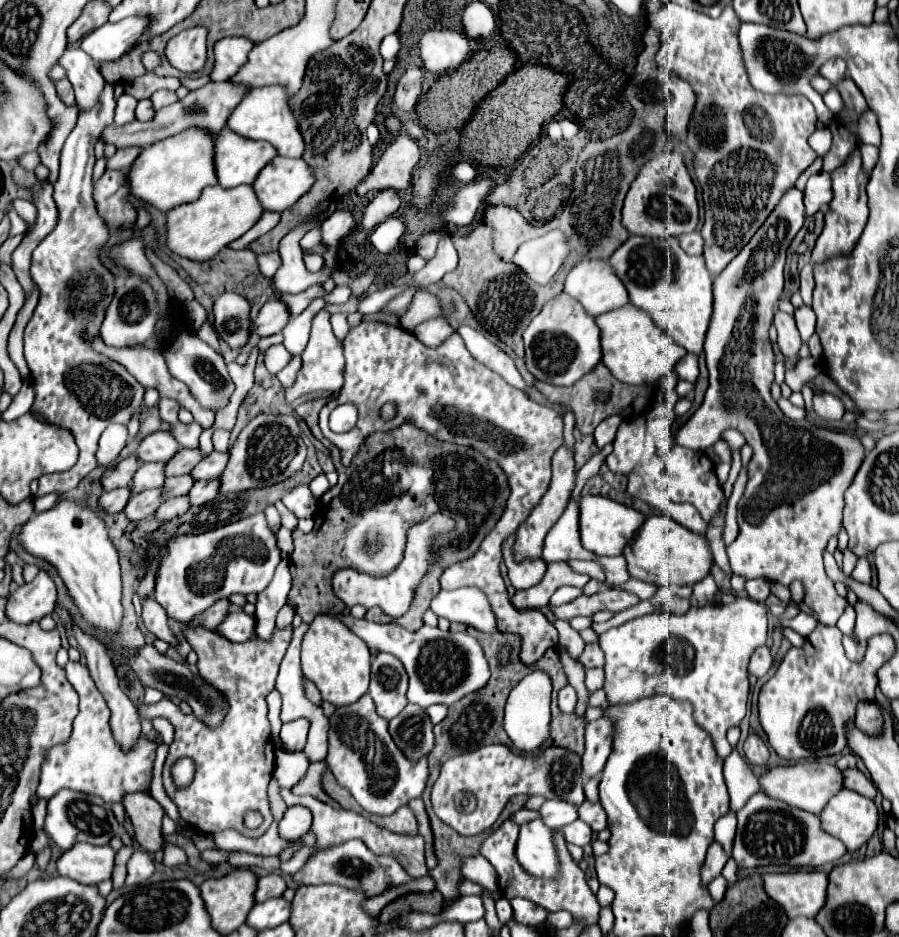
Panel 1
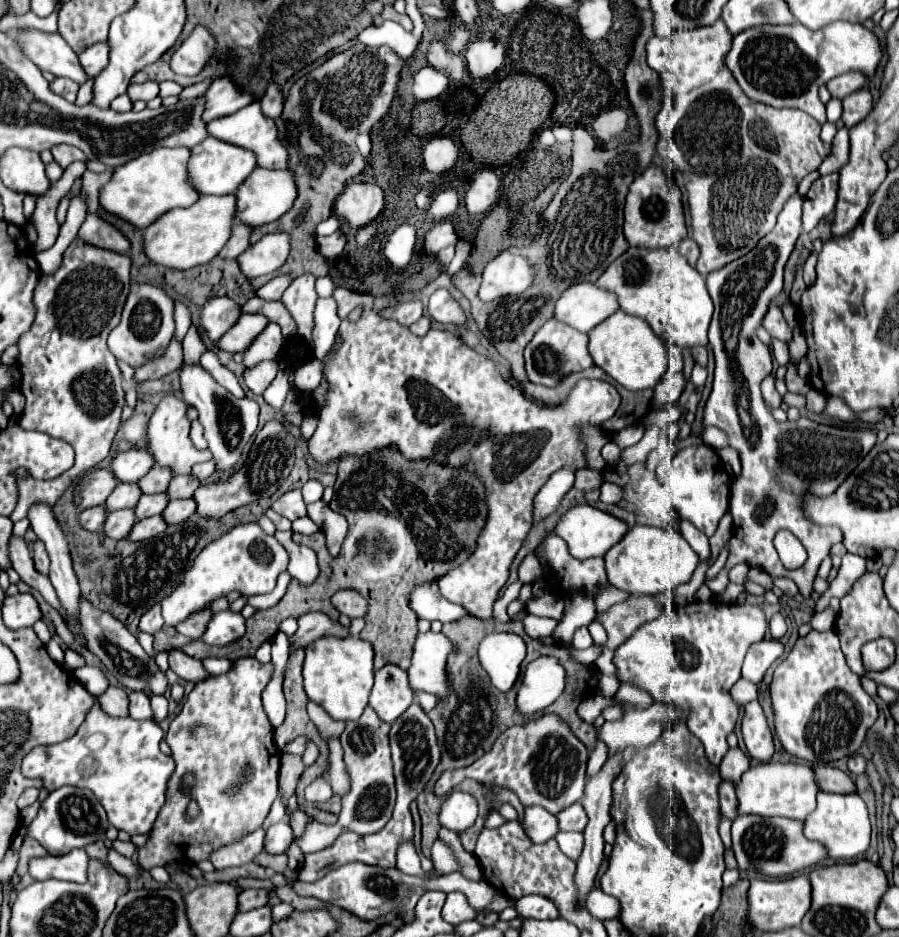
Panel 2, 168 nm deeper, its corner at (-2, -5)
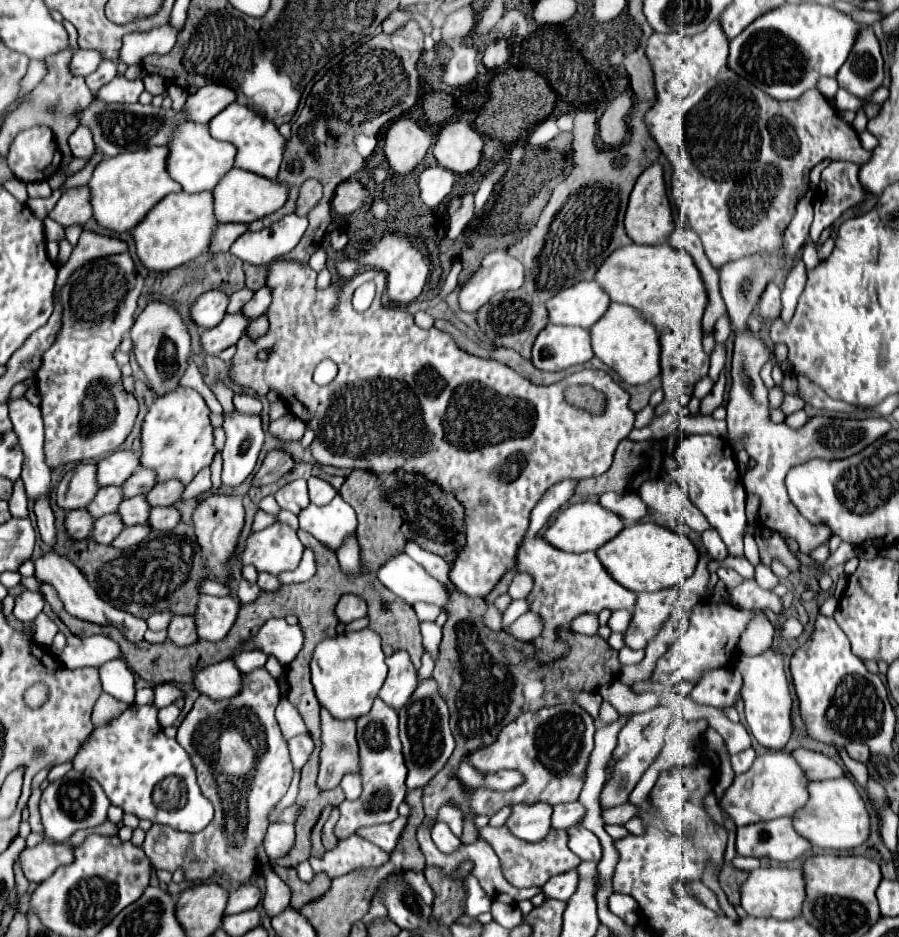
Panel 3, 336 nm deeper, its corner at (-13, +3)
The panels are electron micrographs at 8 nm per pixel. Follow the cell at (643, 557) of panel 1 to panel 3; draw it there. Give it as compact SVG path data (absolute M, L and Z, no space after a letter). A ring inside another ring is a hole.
M637 522L623 528L613 540L597 548L595 554L601 564L605 564L609 576L635 594L657 592L661 588L683 584L683 580L693 574L699 560L699 552L689 538L651 522Z

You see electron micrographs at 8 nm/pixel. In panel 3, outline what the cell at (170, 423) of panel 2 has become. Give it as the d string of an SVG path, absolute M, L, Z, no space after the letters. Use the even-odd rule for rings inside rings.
M181 386L151 404L141 426L139 464L153 470L159 484L165 480L179 480L187 486L201 468L211 464L213 456L213 426L209 422L209 408L199 392Z

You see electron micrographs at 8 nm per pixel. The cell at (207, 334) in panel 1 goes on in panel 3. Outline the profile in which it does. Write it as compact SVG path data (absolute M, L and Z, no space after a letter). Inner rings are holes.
M237 394L233 398L233 402L235 402L235 408L243 410L245 414L259 414L261 412L261 402L257 398L251 398L251 396L245 396L245 394Z

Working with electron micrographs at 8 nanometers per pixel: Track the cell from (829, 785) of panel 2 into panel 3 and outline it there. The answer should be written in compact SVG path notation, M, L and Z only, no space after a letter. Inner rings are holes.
M797 748L791 752L791 756L797 760L805 776L809 776L809 780L827 780L827 778L839 778L845 774L845 770L833 758L827 758L819 752Z

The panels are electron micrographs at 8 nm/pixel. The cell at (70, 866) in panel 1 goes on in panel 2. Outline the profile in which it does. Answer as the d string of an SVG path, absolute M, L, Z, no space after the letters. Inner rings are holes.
M74 848L64 856L44 856L30 860L30 874L34 880L68 880L68 882L86 882L86 868L88 868L88 854L82 848Z

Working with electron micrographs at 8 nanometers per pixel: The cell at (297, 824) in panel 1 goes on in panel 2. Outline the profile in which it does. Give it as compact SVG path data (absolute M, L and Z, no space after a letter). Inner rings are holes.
M278 822L266 832L264 850L270 854L284 854L288 850L288 846L292 844L292 840L294 840L292 828L286 822Z

